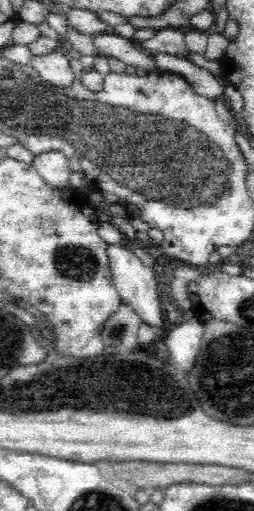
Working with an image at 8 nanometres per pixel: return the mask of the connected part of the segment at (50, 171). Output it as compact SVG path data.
M53 150L38 154L34 158L32 165L39 177L42 177L47 185L57 189L67 189L73 188L69 180L69 161L70 159L63 152Z

